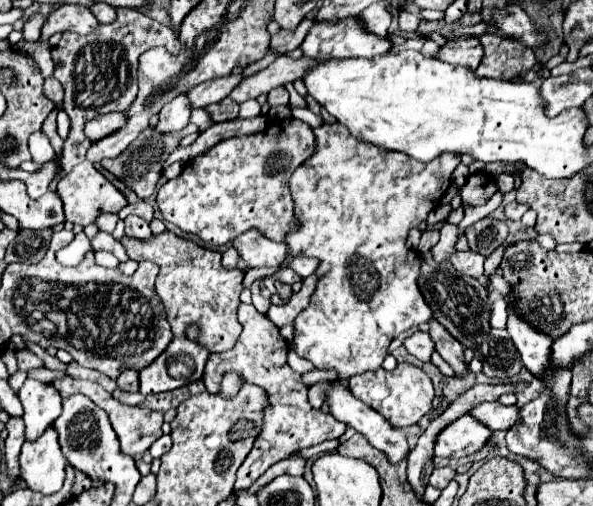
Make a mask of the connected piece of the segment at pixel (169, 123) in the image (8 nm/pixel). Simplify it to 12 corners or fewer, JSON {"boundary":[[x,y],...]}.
{"boundary":[[178,95],[162,107],[158,133],[182,131],[188,125],[190,107]]}

